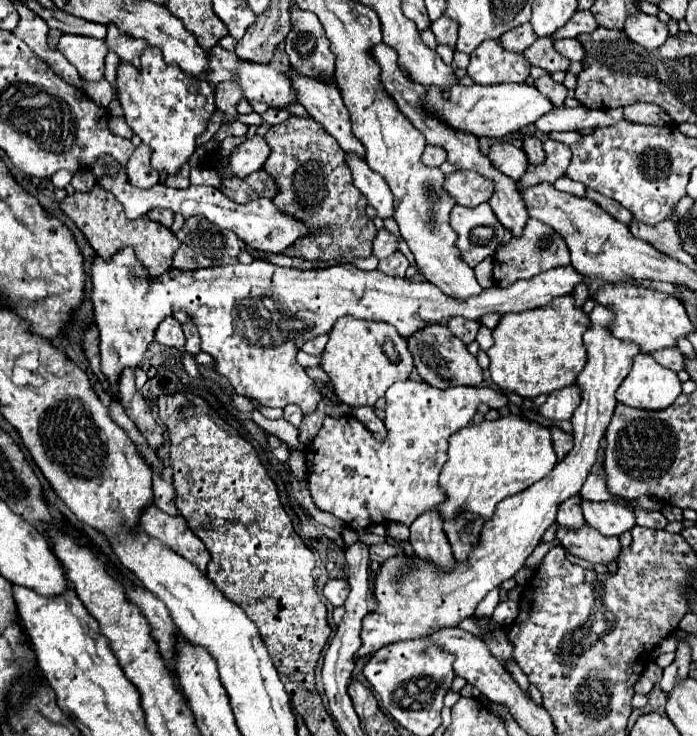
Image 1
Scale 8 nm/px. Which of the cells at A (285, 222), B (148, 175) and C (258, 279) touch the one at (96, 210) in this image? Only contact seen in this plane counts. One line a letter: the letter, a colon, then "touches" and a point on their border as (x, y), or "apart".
A: touches (119, 202)
B: apart
C: touches (137, 258)

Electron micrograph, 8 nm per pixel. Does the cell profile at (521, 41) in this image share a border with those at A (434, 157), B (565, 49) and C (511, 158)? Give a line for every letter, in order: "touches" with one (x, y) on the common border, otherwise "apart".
A: apart
B: apart
C: apart

